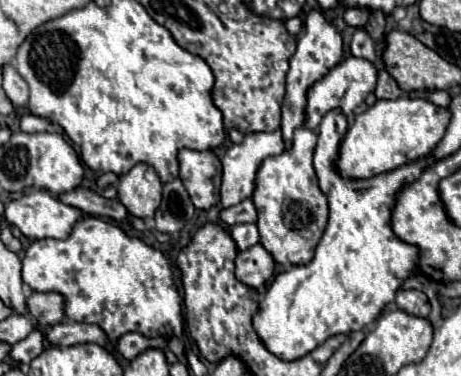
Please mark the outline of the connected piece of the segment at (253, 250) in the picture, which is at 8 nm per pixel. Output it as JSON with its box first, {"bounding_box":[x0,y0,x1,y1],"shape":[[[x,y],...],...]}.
{"bounding_box":[235,244,275,288],"shape":[[[257,244],[237,254],[235,266],[237,266],[235,270],[237,280],[241,280],[251,288],[257,288],[257,286],[263,286],[273,276],[275,260],[261,244]]]}

